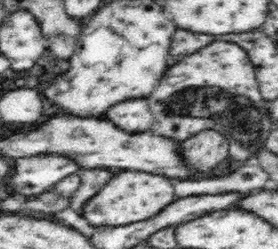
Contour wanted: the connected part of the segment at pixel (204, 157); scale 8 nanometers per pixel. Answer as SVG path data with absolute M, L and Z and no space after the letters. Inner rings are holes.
M209 129L193 135L193 139L187 139L181 143L181 155L189 167L189 171L195 173L209 173L215 169L221 161L229 157L229 145L223 134Z

